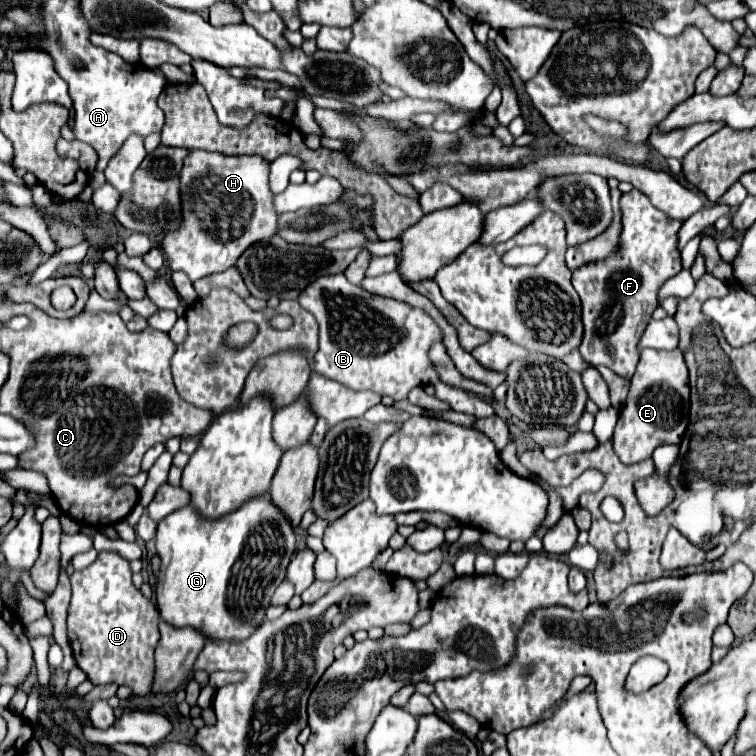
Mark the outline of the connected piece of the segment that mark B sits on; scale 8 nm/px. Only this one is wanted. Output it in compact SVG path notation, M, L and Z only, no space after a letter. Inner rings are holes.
M343 274L319 276L299 294L299 304L309 310L319 324L319 350L315 354L315 372L337 380L353 390L371 390L393 400L405 400L415 386L431 382L437 388L437 398L451 404L453 410L487 418L493 416L493 406L487 400L467 394L461 388L443 384L427 358L433 342L441 340L439 326L419 308L381 298L351 284Z

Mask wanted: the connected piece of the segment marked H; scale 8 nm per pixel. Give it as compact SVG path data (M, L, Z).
M189 150L179 176L181 224L165 234L161 250L171 270L187 272L191 280L223 272L255 242L277 232L273 194L267 186L269 162L261 156L223 156L219 152Z

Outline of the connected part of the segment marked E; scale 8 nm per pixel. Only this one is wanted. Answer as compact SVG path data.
M643 348L637 372L631 378L625 408L619 414L613 446L623 464L635 464L651 458L653 450L661 444L679 444L687 430L689 416L689 372L679 350L653 350Z

